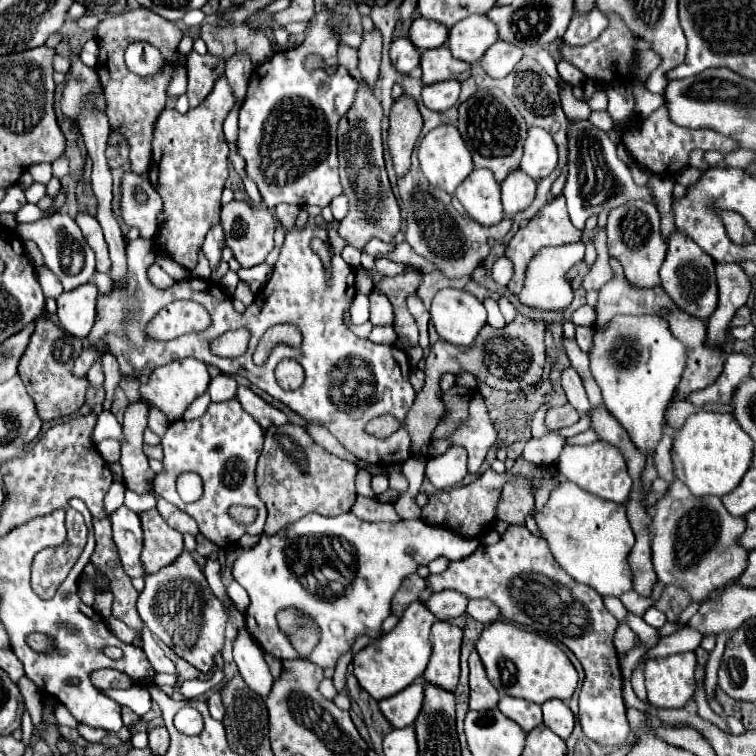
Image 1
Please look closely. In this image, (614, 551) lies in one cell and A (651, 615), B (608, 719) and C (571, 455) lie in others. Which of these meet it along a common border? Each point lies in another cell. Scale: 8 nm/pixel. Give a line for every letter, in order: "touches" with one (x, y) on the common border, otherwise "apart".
A: apart
B: touches (566, 572)
C: touches (591, 493)

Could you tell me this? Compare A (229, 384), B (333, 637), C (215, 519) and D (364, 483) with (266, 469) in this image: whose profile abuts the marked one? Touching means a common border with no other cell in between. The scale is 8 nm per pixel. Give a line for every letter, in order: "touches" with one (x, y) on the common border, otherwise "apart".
A: apart
B: touches (305, 515)
C: touches (256, 484)
D: touches (355, 482)

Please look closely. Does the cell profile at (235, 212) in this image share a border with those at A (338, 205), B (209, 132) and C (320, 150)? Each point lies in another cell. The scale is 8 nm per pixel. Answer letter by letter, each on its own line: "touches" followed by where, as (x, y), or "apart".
A: apart
B: touches (219, 214)
C: touches (267, 205)

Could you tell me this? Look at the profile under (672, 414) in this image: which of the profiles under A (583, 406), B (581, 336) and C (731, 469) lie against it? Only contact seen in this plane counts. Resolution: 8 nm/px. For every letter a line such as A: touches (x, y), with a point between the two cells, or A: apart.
A: apart
B: apart
C: touches (686, 419)

